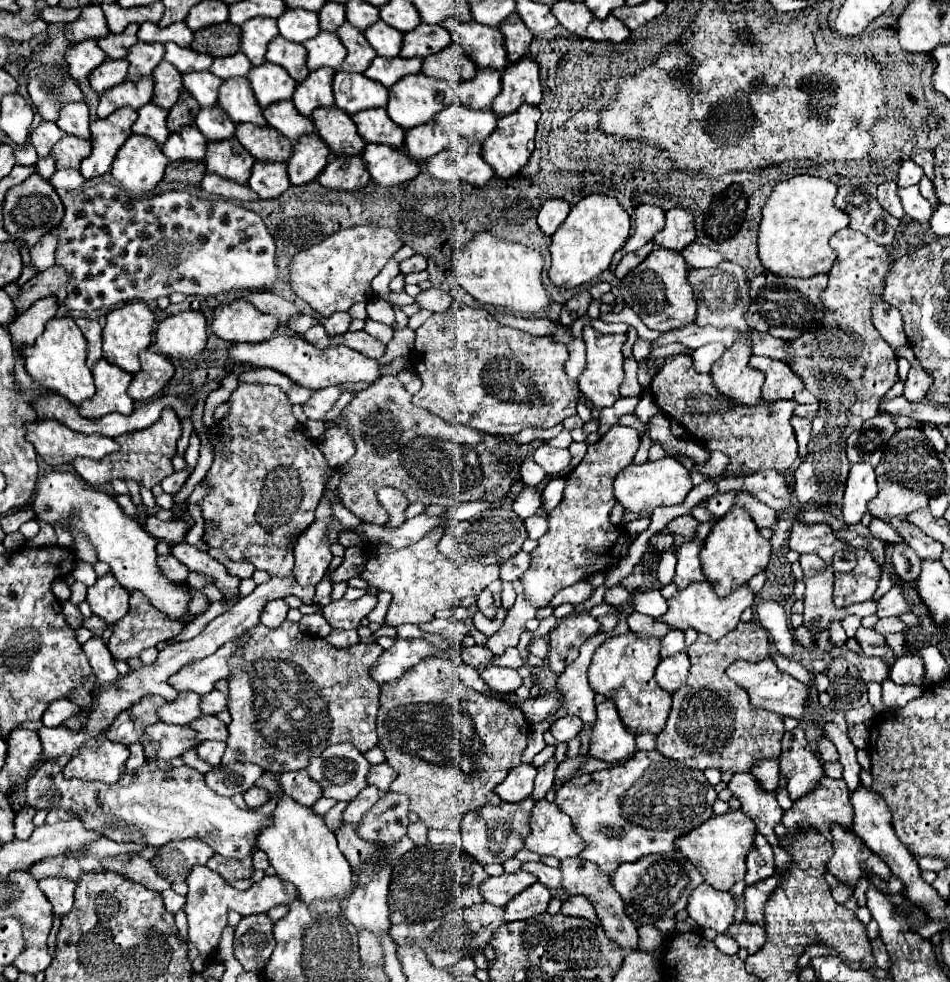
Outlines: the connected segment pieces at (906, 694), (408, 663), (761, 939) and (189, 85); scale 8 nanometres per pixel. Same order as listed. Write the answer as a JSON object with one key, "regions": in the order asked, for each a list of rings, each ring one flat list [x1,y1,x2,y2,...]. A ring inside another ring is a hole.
{"regions":[[[886,679,886,681,882,683,882,701,884,701,886,709,902,707,902,705,906,705,910,699,916,699,918,695,922,695,922,689,920,689,920,687,894,685,890,679]],[[398,637,394,645,380,655,378,665,372,669,372,679,380,685,396,681,416,663,420,663,430,655,436,655,438,651,440,649,434,643,426,641,424,637,416,637,416,639]],[[748,921,734,923,730,927,730,935,732,935,732,939,740,947,746,947,750,955,754,955,766,943,766,931,764,931,764,927,754,925,754,923,748,923]],[[200,71,182,75,182,81,184,89,200,103,200,107,218,105,218,87,222,85,222,79,218,79,210,71]]]}

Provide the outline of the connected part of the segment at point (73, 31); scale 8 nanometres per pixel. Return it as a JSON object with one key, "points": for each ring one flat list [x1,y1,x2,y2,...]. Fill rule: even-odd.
{"points":[[84,7,82,15,74,23,66,25,66,29,72,45,78,45,86,39,102,39,110,33,100,7]]}

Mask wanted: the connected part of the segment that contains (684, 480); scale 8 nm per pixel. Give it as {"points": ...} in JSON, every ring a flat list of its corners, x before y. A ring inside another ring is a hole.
{"points":[[662,457,658,461,646,461,644,465,628,465,614,479,616,501,624,505,626,511,640,513,644,509,654,509,658,505,678,505,684,501,692,489,690,471,678,463,674,457]]}

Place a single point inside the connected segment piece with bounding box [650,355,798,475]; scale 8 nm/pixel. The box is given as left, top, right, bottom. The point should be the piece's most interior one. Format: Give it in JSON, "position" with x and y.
{"position":[754,437]}

